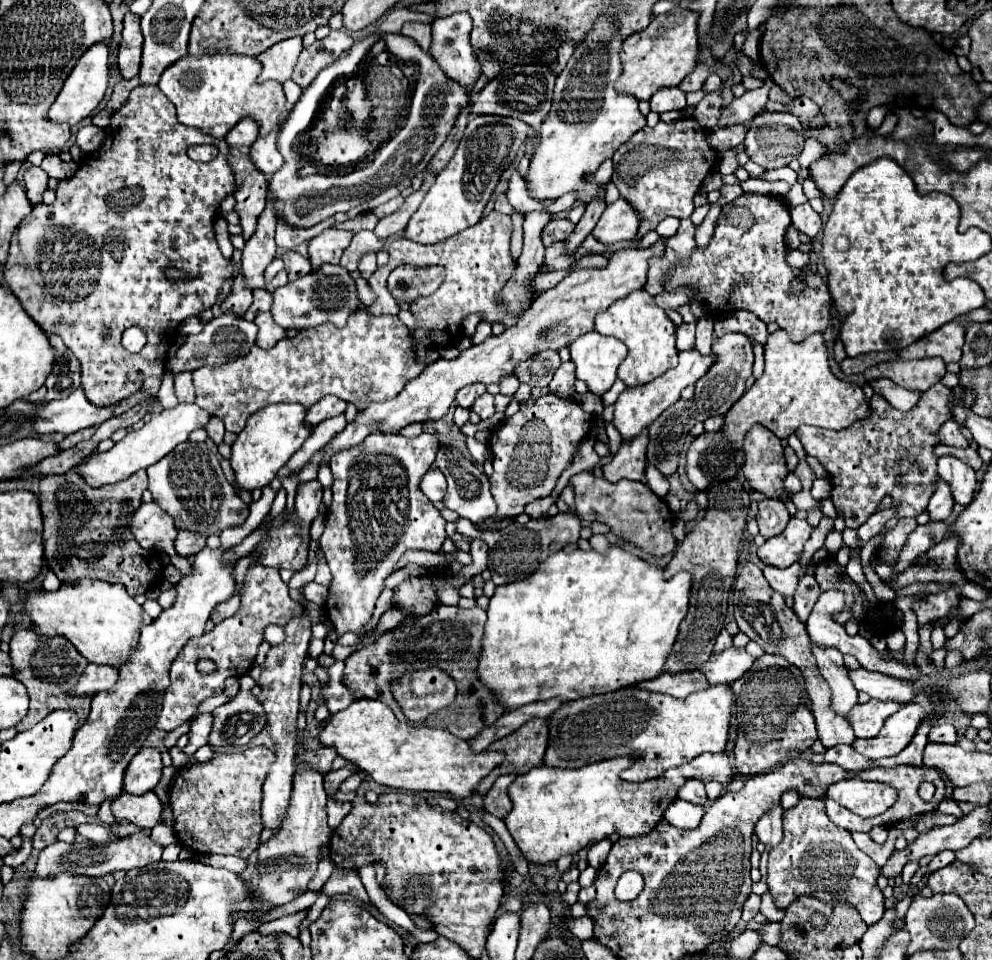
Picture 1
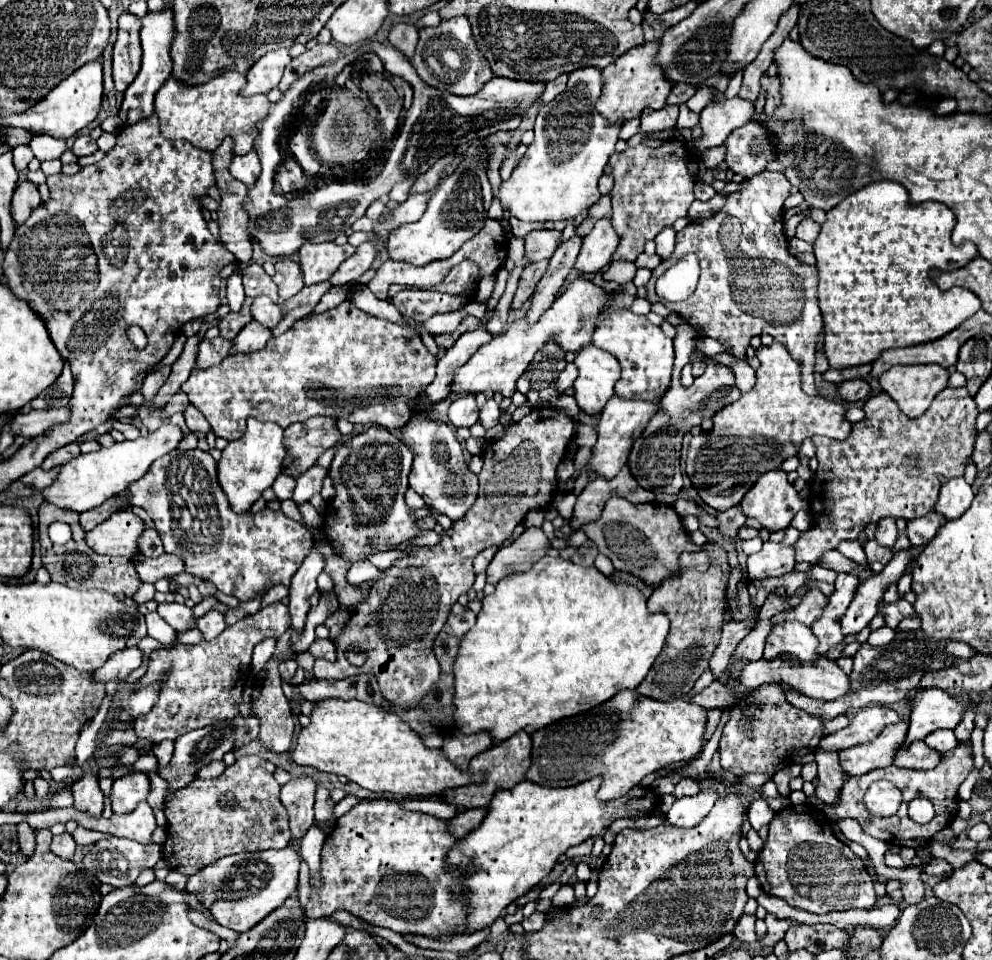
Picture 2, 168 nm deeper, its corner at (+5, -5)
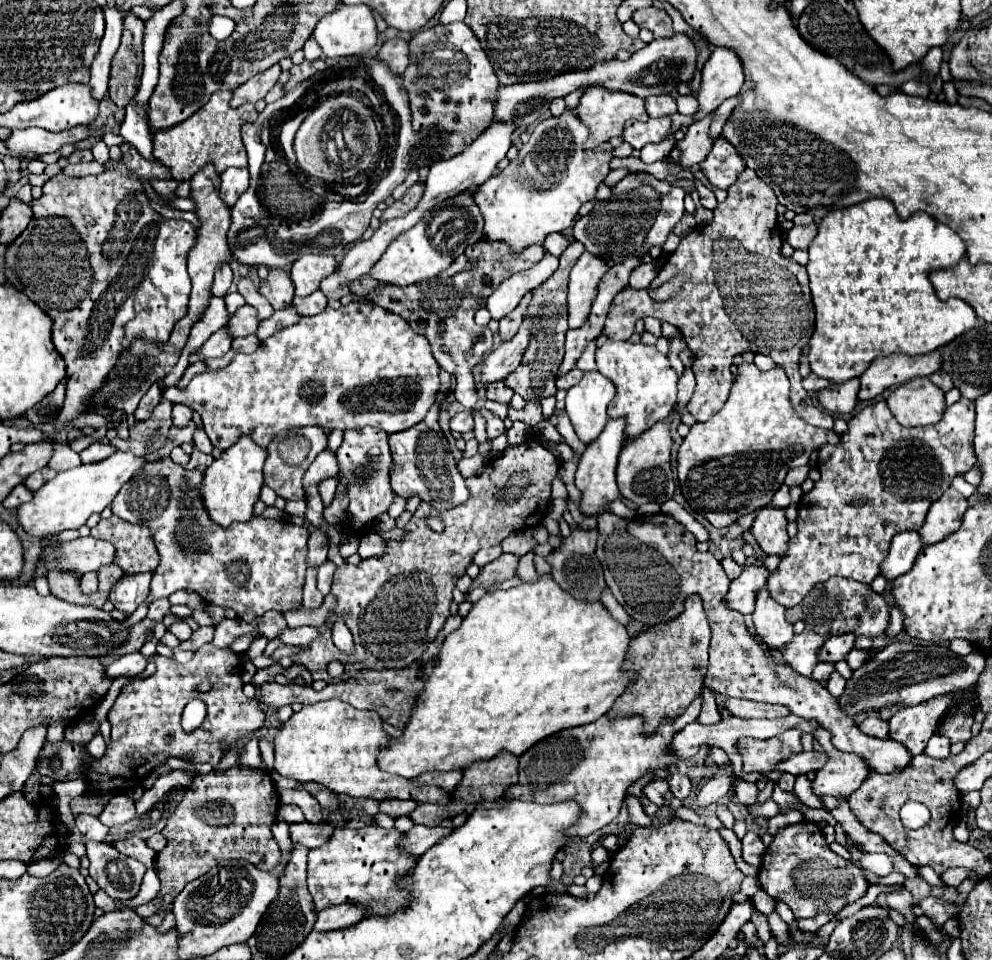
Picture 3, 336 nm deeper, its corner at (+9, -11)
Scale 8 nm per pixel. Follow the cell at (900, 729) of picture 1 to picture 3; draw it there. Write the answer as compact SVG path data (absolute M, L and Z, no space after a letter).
M824 728L816 729L813 736L828 753L828 763L820 771L816 771L816 779L812 783L814 793L848 797L868 777L868 763L854 753L840 753L838 749L834 749L830 733Z

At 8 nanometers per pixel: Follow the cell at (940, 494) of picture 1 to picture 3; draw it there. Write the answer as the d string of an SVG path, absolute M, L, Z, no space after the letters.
M912 531L912 533L896 533L896 537L892 539L888 557L880 565L880 573L888 581L896 579L898 575L902 575L902 573L906 573L906 571L912 569L918 553L922 549L924 549L924 543L922 543L922 537L920 537L918 531Z

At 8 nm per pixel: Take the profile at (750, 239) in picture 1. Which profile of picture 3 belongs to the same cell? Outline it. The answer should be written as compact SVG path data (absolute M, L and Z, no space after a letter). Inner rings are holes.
M762 179L736 181L728 189L726 201L718 203L714 209L712 223L700 225L682 237L678 249L670 255L668 263L660 269L650 287L628 287L614 297L604 325L604 335L610 339L630 339L636 319L648 315L678 327L688 349L696 355L692 365L696 391L688 405L688 411L696 421L708 421L726 403L734 385L730 371L734 355L754 351L772 357L776 365L784 367L792 385L790 401L796 413L810 425L832 429L834 419L814 407L798 373L802 349L814 333L814 307L806 267L780 253L782 229L778 227L776 205L778 199L772 193L772 187ZM682 269L688 271L684 289L666 303L650 301L648 291L662 285Z

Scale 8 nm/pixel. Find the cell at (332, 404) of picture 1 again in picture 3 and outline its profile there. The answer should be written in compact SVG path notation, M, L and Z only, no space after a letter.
M300 427L292 431L278 433L268 445L268 459L264 463L264 483L276 491L278 497L284 499L304 499L302 491L302 475L308 465L328 447L328 437L320 427Z

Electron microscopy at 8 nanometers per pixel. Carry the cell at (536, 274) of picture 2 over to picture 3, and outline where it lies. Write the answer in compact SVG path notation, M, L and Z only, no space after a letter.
M528 291L528 293L522 297L520 305L518 305L512 313L508 313L504 319L500 319L500 335L502 335L502 341L512 339L512 335L518 331L518 327L520 327L520 323L522 323L522 317L524 317L524 313L526 313L526 307L528 307L528 301L530 301L530 299L532 299L532 291Z

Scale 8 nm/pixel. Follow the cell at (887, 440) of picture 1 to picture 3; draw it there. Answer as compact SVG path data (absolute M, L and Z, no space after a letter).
M964 397L946 407L944 417L928 427L902 427L890 413L886 401L864 407L848 421L848 431L842 433L838 445L822 445L818 451L820 481L798 503L798 535L790 539L788 553L768 577L770 597L784 607L794 607L818 581L828 581L830 577L850 577L870 585L880 573L880 561L888 557L892 537L906 529L920 529L930 505L942 497L952 479L964 475L976 463L972 441L974 401Z

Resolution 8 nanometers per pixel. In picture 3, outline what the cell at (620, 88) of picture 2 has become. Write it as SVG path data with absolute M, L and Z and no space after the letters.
M596 87L584 91L580 105L578 105L578 115L590 129L590 137L584 143L584 149L594 149L596 145L600 145L616 135L622 135L624 123L630 119L636 119L636 121L650 119L646 113L642 97L632 97L630 93L620 93L620 91L612 91L612 89L596 89Z

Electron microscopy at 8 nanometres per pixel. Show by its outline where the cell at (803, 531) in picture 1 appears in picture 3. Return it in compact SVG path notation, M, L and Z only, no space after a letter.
M746 565L742 573L730 583L726 601L730 609L736 609L740 613L752 613L756 593L766 585L770 571L764 565Z

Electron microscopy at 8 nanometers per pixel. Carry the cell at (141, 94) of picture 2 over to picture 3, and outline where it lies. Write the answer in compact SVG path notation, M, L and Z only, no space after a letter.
M136 101L128 103L120 135L124 137L124 141L134 145L142 157L152 157L152 129L148 125L148 111L144 105Z

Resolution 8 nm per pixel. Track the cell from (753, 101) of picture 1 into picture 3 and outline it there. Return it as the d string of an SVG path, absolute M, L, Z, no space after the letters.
M710 113L710 117L694 121L686 131L684 141L678 143L682 167L692 167L696 163L702 163L706 153L712 149L712 145L714 145L714 139L710 137L712 117L714 117L714 113Z

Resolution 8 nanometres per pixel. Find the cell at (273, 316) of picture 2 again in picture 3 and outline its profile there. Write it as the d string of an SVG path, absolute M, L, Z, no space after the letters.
M244 305L240 307L232 317L230 317L230 333L232 337L246 337L250 333L256 333L260 321L256 317L256 309L252 309L250 305Z

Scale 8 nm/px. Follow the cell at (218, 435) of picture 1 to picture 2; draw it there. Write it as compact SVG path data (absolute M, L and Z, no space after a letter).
M188 405L188 409L184 411L184 417L186 417L186 425L190 427L190 431L194 431L194 433L208 433L210 431L208 421L194 405Z

